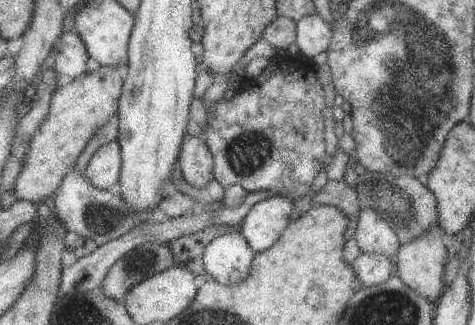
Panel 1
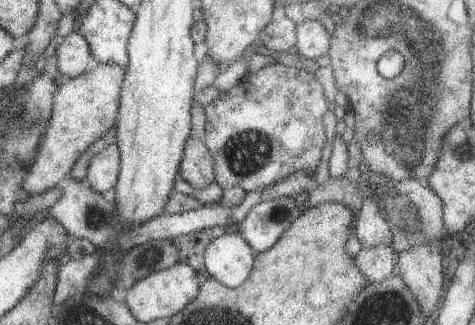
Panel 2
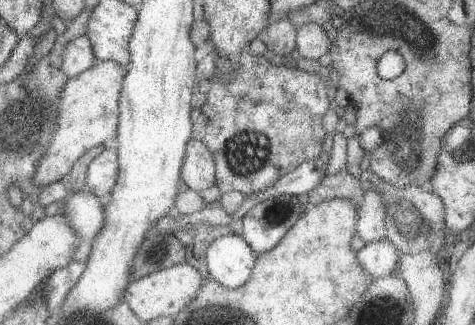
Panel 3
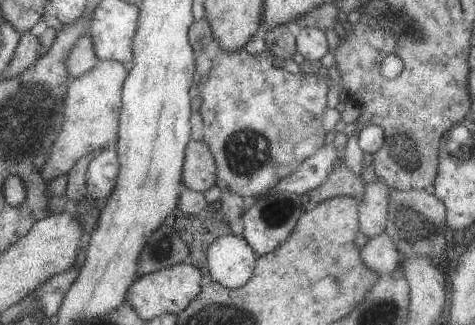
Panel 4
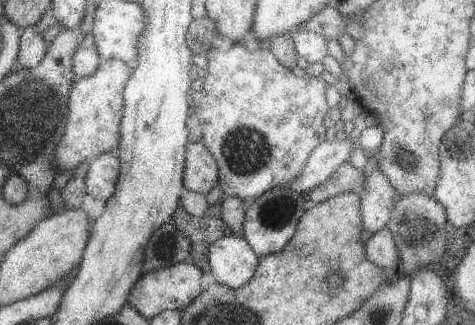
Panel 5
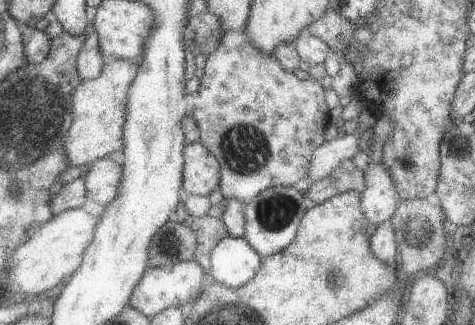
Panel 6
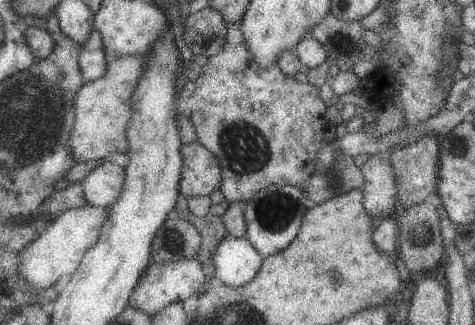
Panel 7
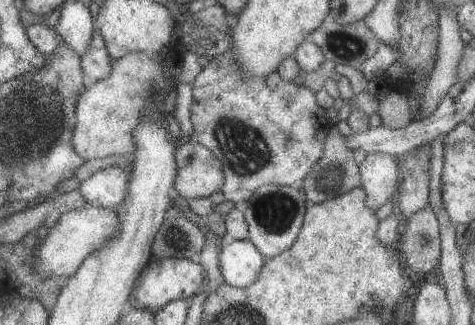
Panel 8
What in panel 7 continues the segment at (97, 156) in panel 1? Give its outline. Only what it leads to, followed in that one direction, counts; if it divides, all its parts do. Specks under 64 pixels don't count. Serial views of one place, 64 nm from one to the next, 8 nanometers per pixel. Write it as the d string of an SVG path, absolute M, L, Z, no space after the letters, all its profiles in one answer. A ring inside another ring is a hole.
M101 160L101 164L93 172L89 172L79 184L83 188L83 196L89 206L109 208L119 200L123 182L125 170L111 162Z

